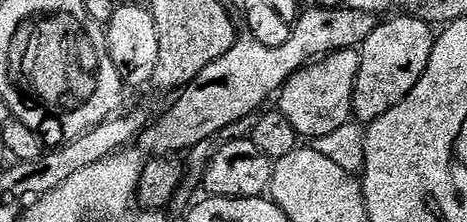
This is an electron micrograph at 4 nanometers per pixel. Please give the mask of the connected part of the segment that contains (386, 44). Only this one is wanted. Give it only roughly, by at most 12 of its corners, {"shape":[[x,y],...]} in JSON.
{"shape":[[392,16],[363,46],[352,113],[386,116],[430,64],[434,30]]}

